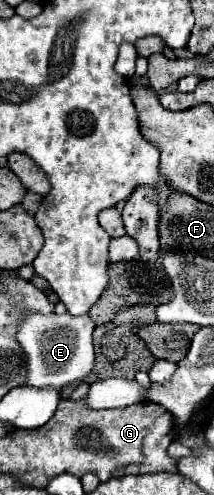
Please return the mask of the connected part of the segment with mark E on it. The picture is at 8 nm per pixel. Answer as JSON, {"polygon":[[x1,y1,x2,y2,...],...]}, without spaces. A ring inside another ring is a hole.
{"polygon":[[28,315,18,331,18,343,22,345,28,357,26,383,34,387,62,387,72,381,84,379,94,365,94,349,92,349,92,331,96,323,88,315,70,317,64,315]]}

